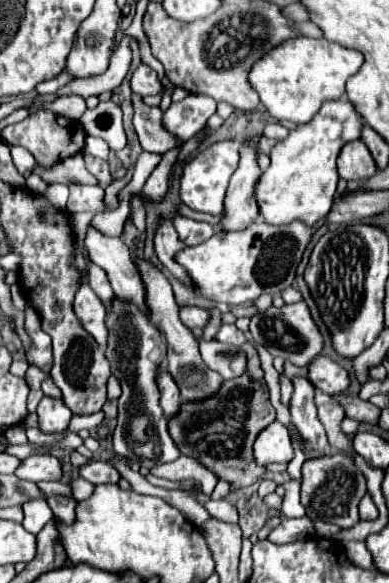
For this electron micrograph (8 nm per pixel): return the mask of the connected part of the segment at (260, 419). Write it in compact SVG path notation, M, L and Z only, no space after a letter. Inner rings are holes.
M244 344L242 348L248 354L248 374L244 374L244 378L224 382L224 390L220 390L208 402L198 402L196 406L182 404L180 414L168 422L168 430L176 446L180 446L180 452L200 458L204 466L216 470L218 478L230 482L232 490L250 486L264 478L266 468L256 464L252 444L260 430L264 430L276 418L270 398L264 398L264 394L268 394L268 386L264 382L264 370L260 366L256 346Z

